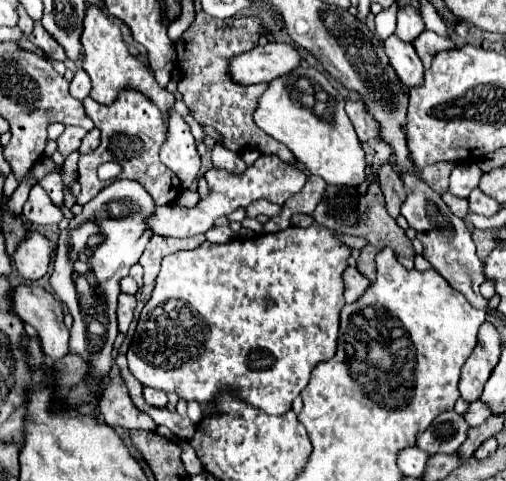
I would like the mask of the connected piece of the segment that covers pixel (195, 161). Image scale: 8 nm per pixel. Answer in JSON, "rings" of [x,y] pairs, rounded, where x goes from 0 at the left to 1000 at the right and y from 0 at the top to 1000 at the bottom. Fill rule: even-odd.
{"rings":[[[338,233],[326,245],[326,254],[334,274],[326,299],[318,304],[318,337],[354,366],[362,391],[374,391],[397,349],[393,316],[385,308],[385,287],[370,254],[354,237]]]}

